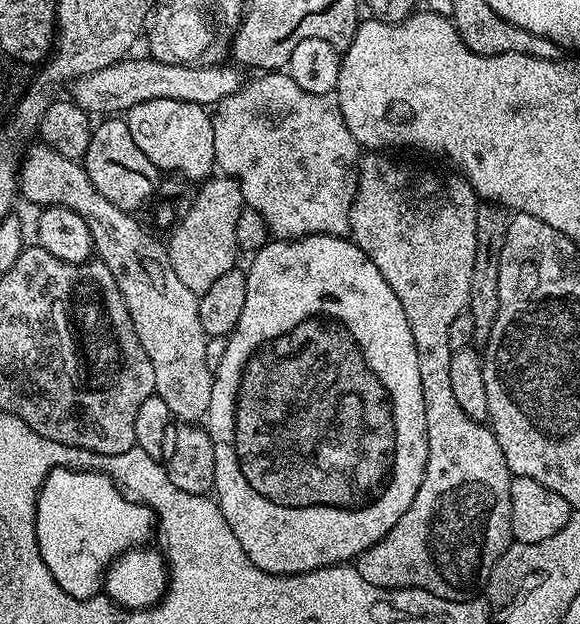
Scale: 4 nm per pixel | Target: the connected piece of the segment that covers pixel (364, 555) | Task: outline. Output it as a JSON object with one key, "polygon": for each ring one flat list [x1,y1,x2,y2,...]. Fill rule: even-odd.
{"polygon":[[367,153,359,161,359,184,357,193,353,197,353,205,349,213,349,225,351,226,349,238,351,242,357,244,377,265,377,270,381,272,381,277,389,281,389,289,397,293,397,301,401,301,401,309,405,309,405,321,409,321,409,333,413,333,413,345,417,349,417,369,421,372,421,397,425,397,425,429,427,430,427,464,425,465,425,477,417,489,417,497,413,497,413,505,401,513,401,521,385,533,383,539,373,544,369,549,361,552,358,559,354,560,353,566,369,585,378,587,413,587,421,588,437,597,448,600,462,601,470,598,475,592,487,582,491,575,491,569,496,560,501,558,511,546,511,502,509,501,509,489,513,478,511,470,507,467,505,453,501,453,501,445,497,445,497,437,492,433,490,426,484,425,480,420,469,417,461,405,457,405,457,396,453,394,451,374,449,374,449,361,451,360,451,346,449,345,449,328,453,326,453,321,462,311,467,310,469,301,469,277,473,277,473,257,477,257,477,209,481,202,470,183,458,173,442,175,439,171,422,171,419,167,406,167,403,163,394,163,387,153]]}

